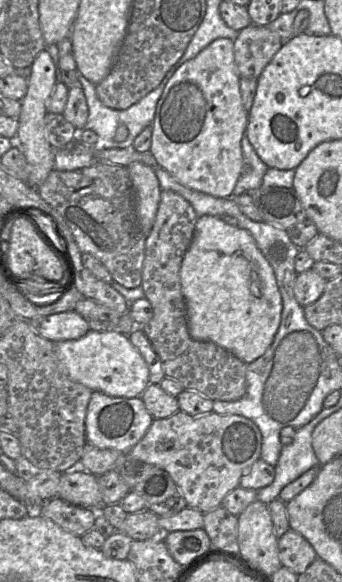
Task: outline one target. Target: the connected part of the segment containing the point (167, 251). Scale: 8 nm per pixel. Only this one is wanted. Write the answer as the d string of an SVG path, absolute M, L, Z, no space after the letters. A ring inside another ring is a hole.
M162 190L155 221L145 241L141 287L153 308L152 318L142 327L159 356L165 377L180 382L212 401L236 401L246 393L247 365L213 342L193 339L187 329L180 267L195 231L198 216L192 205L172 190Z

